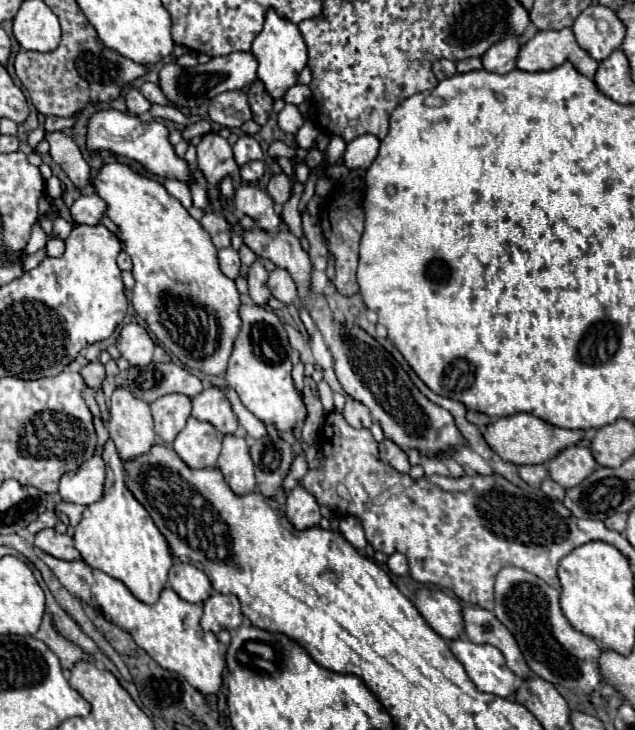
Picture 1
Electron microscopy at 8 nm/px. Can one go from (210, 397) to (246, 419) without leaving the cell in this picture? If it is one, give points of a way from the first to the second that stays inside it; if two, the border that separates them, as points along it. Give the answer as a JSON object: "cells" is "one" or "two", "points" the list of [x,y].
{"cells":"two","points":[[225,390],[227,398],[229,398],[229,400],[231,401],[231,406],[233,407],[235,414],[237,415],[237,420],[240,424],[240,430]]}

